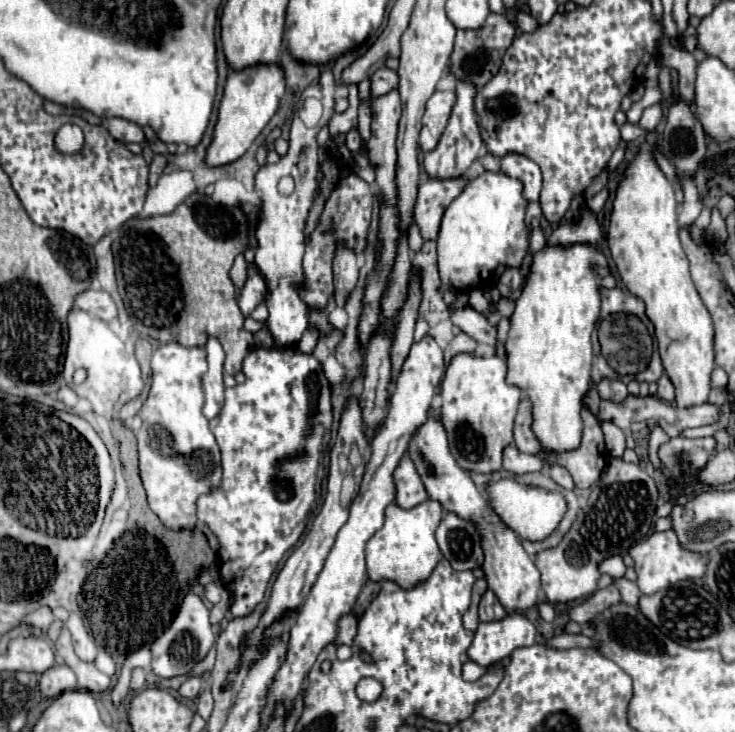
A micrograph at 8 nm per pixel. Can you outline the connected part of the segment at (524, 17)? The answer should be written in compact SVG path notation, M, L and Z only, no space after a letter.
M518 10L518 12L516 12L516 26L518 26L522 32L534 32L534 30L538 28L538 22L536 22L528 12Z

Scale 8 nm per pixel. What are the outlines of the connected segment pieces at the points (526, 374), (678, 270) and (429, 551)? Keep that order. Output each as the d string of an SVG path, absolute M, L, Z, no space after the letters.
M574 244L568 248L546 246L532 260L532 270L526 286L516 300L514 314L510 316L510 332L506 340L508 376L506 382L524 390L532 402L532 428L534 436L546 452L570 452L582 440L582 408L584 396L590 388L592 370L592 342L590 334L600 314L600 278L592 272L592 264L606 266L606 256L590 244Z
M640 144L616 190L608 248L622 282L646 306L646 316L654 324L662 366L676 388L676 406L686 408L708 402L710 372L714 370L714 328L690 278L690 264L678 236L676 208L672 182L654 162L650 146Z
M426 500L410 510L390 504L384 514L384 526L366 542L366 574L372 582L394 580L400 588L414 588L430 576L442 558L434 532L442 520L442 508L434 500Z

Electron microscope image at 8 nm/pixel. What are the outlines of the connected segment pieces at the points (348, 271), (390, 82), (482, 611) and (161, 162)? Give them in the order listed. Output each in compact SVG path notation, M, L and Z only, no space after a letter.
M348 248L336 250L334 256L334 300L338 308L344 308L350 292L358 282L358 262L356 254Z
M378 68L378 72L374 72L374 76L370 76L372 84L370 84L370 92L372 96L382 96L388 94L392 88L398 88L398 74L390 68Z
M486 590L482 594L480 606L478 606L478 614L482 622L492 622L492 620L502 620L506 616L506 608L502 608L502 604L498 602L498 598L494 596L494 592Z
M154 156L152 164L150 164L150 180L148 180L150 186L156 186L156 182L158 182L160 174L164 172L166 164L168 164L168 156Z

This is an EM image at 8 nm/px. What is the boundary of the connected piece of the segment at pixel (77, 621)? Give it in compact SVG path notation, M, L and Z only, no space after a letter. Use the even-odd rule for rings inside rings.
M72 612L72 614L70 614L70 618L66 620L66 628L68 628L68 630L70 630L70 634L72 634L76 654L78 654L82 660L92 662L92 660L96 658L98 648L96 648L94 636L86 630L86 626L84 626L82 618L80 618L76 612Z

